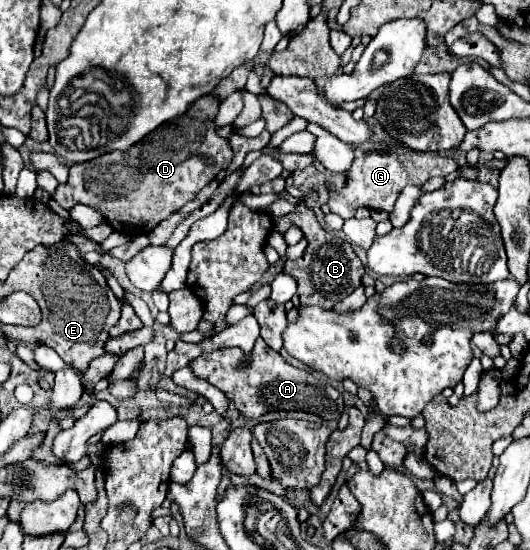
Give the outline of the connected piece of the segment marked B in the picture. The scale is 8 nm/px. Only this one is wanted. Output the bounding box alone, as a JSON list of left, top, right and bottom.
[273,204,366,310]

